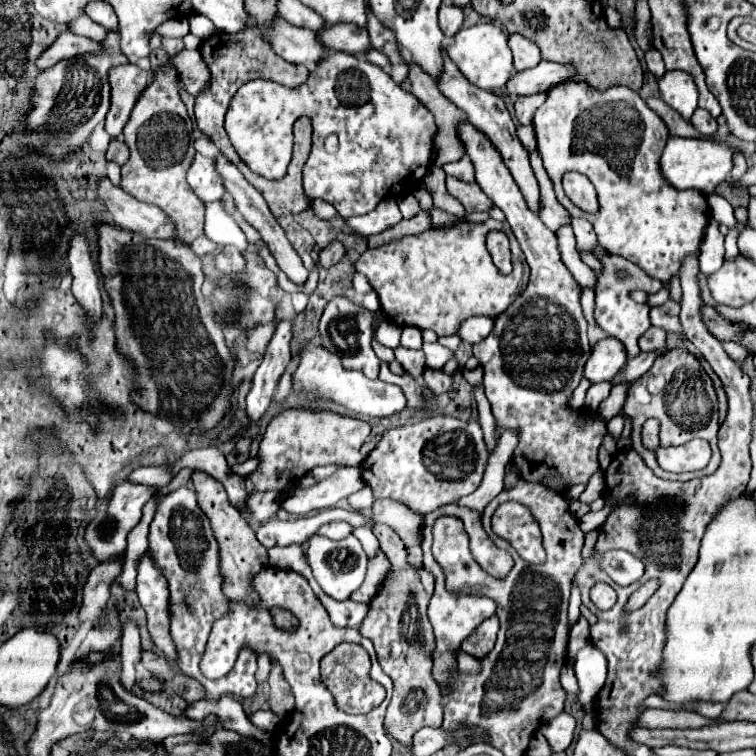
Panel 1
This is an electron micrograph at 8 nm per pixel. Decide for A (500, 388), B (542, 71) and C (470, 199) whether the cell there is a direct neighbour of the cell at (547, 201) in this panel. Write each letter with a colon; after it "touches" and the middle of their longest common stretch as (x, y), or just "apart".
A: touches (544, 224)
B: apart
C: apart

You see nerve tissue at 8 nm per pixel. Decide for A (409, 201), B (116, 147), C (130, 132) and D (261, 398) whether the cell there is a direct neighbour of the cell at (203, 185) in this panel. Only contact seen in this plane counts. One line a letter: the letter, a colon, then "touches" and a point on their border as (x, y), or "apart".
A: apart
B: apart
C: touches (189, 184)
D: apart

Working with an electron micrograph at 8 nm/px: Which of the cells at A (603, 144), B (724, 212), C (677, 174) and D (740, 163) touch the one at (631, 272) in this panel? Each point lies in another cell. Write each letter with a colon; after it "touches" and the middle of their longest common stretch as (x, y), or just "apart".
A: touches (636, 264)
B: apart
C: apart
D: apart

